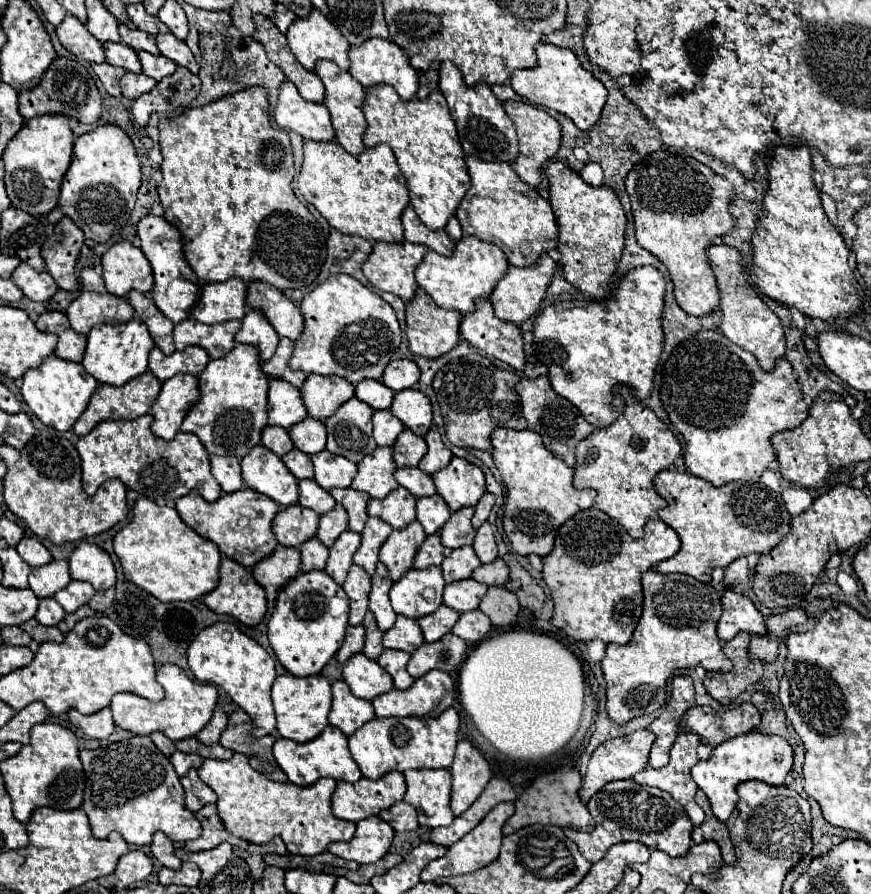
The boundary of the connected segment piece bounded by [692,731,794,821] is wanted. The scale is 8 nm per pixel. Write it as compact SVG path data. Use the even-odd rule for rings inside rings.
M750 731L746 735L738 735L734 739L728 739L726 743L720 743L708 761L700 761L696 767L692 767L692 777L696 785L710 799L714 817L720 821L728 821L730 813L736 807L738 783L758 779L768 785L782 785L786 775L792 771L792 763L794 763L794 751L784 737Z

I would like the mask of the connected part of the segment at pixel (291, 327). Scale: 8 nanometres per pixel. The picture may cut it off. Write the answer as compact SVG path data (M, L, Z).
M254 281L248 285L248 303L254 309L262 309L266 319L272 323L280 337L296 341L304 329L304 317L300 309L278 289L266 285L264 281Z

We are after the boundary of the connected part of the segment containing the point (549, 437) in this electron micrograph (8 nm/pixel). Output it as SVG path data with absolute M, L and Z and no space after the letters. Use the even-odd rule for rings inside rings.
M548 377L520 379L520 383L516 385L516 391L518 391L520 401L522 401L522 411L524 411L524 417L528 421L528 429L536 431L542 437L548 451L552 451L556 457L564 459L570 467L574 467L576 465L574 449L576 449L578 441L586 439L588 433L594 431L594 427L582 417L582 413L578 411L576 405L572 405L570 401L566 401L564 397L554 393Z

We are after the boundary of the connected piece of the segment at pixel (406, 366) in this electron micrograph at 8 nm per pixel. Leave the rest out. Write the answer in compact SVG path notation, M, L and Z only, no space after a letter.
M394 359L384 369L384 385L388 385L392 391L402 391L408 387L414 387L418 383L418 365L408 359Z

